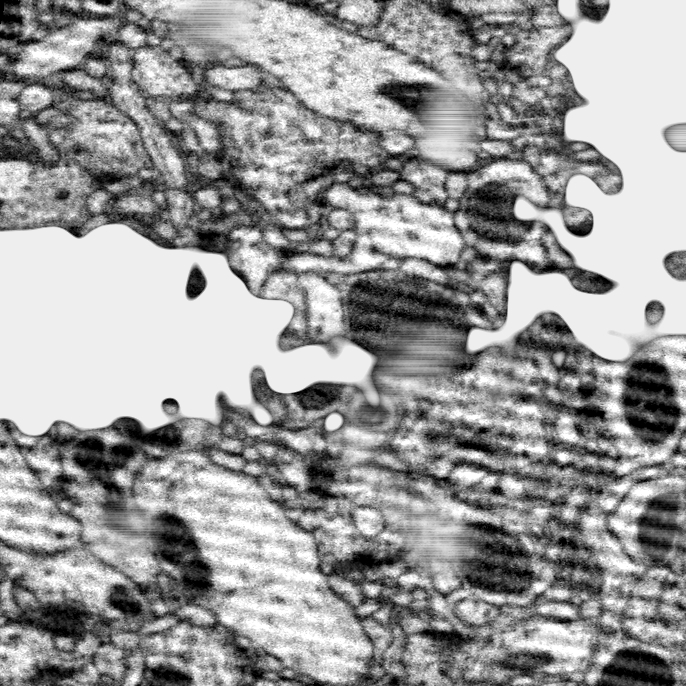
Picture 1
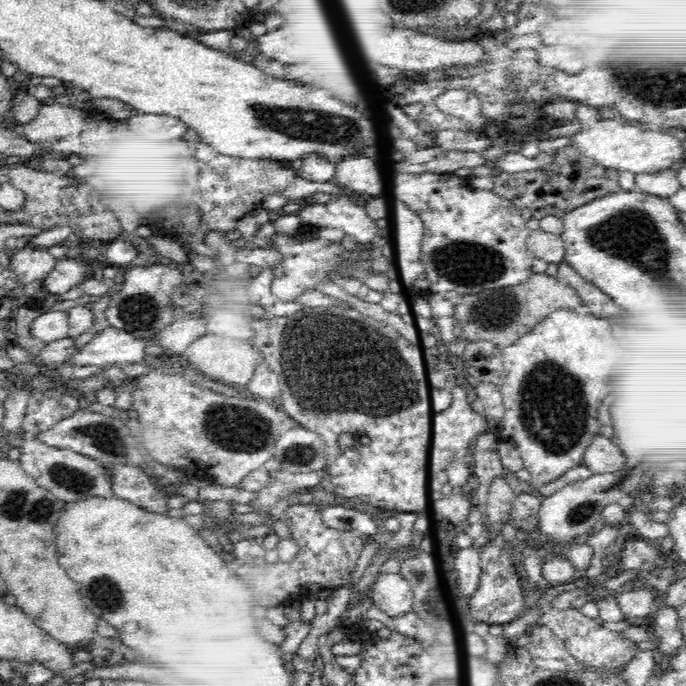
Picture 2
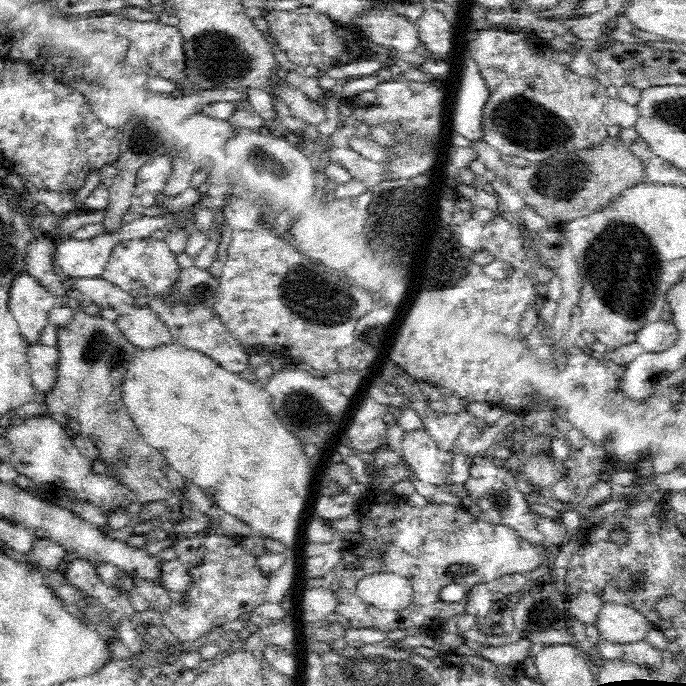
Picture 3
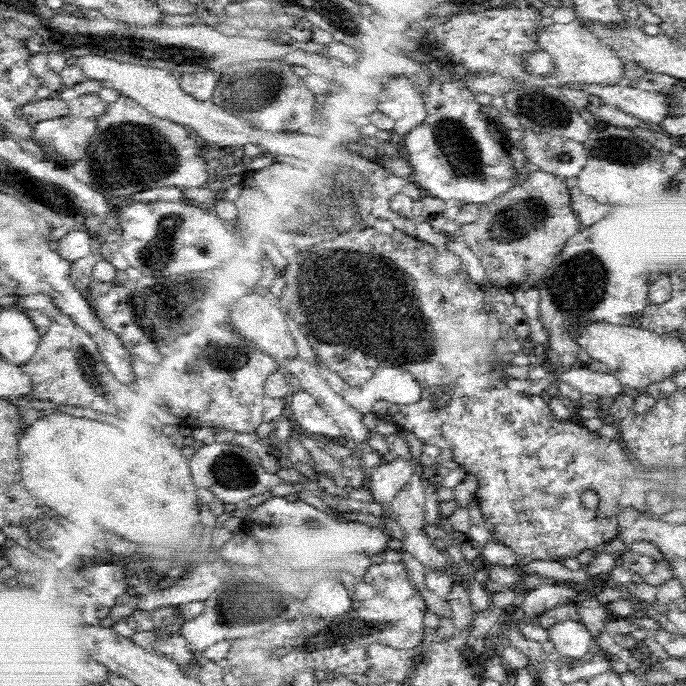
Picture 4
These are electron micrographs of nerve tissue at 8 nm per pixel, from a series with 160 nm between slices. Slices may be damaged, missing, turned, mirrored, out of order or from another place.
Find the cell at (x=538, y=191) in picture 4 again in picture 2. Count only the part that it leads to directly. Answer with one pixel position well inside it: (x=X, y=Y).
(x=500, y=316)

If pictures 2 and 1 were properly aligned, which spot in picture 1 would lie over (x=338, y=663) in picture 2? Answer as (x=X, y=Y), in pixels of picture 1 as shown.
(x=387, y=627)

